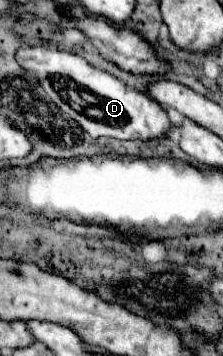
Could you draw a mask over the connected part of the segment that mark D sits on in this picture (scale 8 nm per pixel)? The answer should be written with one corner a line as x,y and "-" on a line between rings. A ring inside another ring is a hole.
20,48
18,62
34,72
54,100
54,104
74,118
92,138
116,138
116,140
154,140
170,130
170,118
158,102
152,102
142,92
128,88
116,76
94,68
82,56
50,50
50,48

